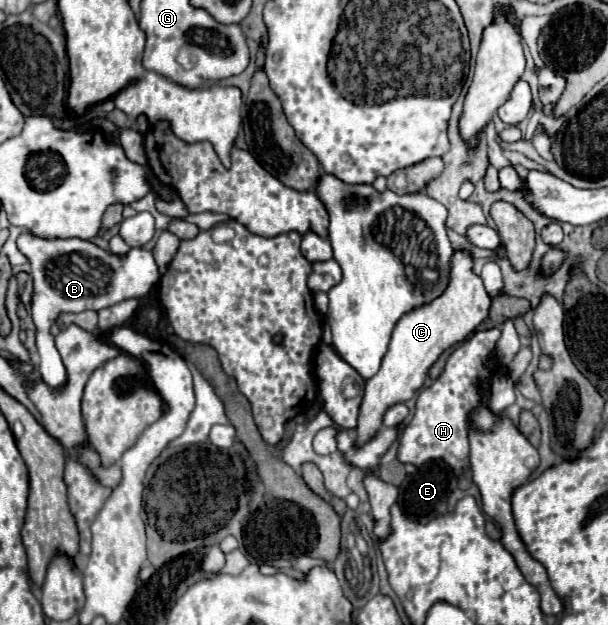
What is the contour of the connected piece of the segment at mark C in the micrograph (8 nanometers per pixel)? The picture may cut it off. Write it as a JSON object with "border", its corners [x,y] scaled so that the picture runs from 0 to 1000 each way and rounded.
{"border":[[[747,403],[740,454],[734,467],[707,486],[691,490],[658,509],[648,525],[641,557],[628,576],[625,595],[602,608],[589,682],[582,688],[586,714],[602,710],[605,704],[612,704],[612,698],[618,698],[618,691],[628,685],[632,659],[645,646],[674,640],[697,618],[697,598],[704,602],[704,592],[720,576],[720,570],[740,554],[760,547],[770,534],[776,534],[783,522],[803,506],[803,496],[806,474],[796,464],[793,448],[776,435],[776,410],[770,403]]]}

